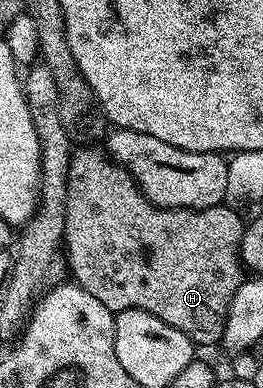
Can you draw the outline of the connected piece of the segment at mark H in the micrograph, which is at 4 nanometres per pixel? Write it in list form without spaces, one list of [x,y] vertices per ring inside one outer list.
[[[82,144],[71,153],[68,164],[68,176],[66,177],[66,232],[64,235],[64,252],[66,248],[66,258],[70,261],[70,270],[74,273],[73,281],[84,292],[92,292],[104,308],[117,316],[125,310],[143,310],[184,332],[190,341],[199,347],[210,346],[221,343],[224,324],[228,316],[228,308],[232,304],[232,296],[236,296],[238,287],[244,281],[244,267],[240,261],[240,244],[242,243],[242,231],[244,229],[244,218],[241,218],[229,204],[221,206],[209,206],[203,210],[169,210],[163,206],[154,206],[142,194],[142,189],[138,187],[138,181],[133,174],[128,173],[123,166],[117,165],[113,158],[105,149],[94,144]]]

